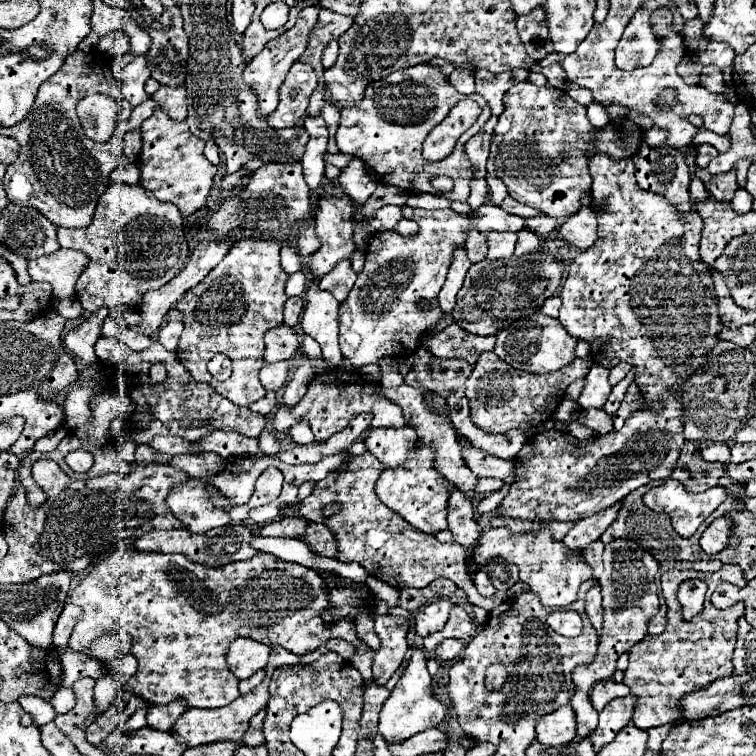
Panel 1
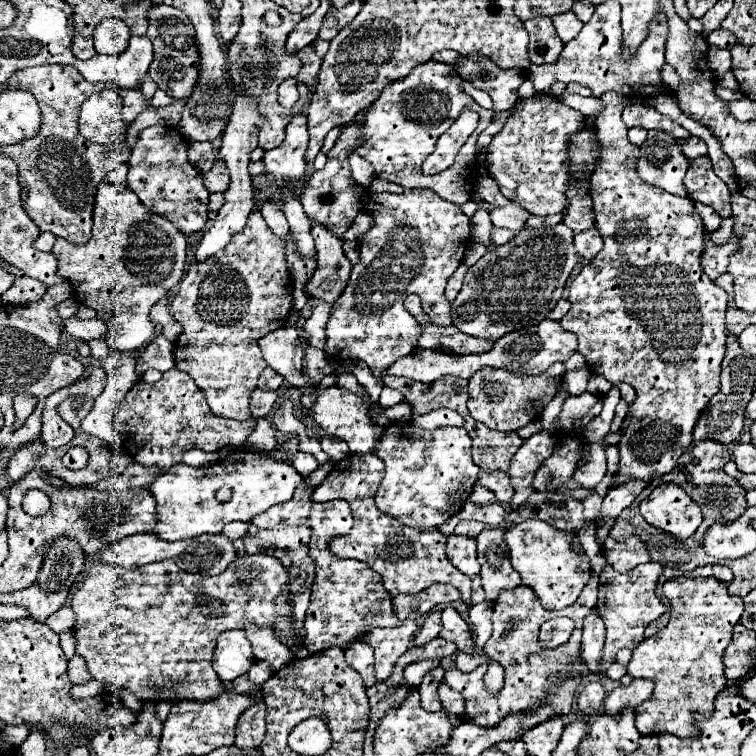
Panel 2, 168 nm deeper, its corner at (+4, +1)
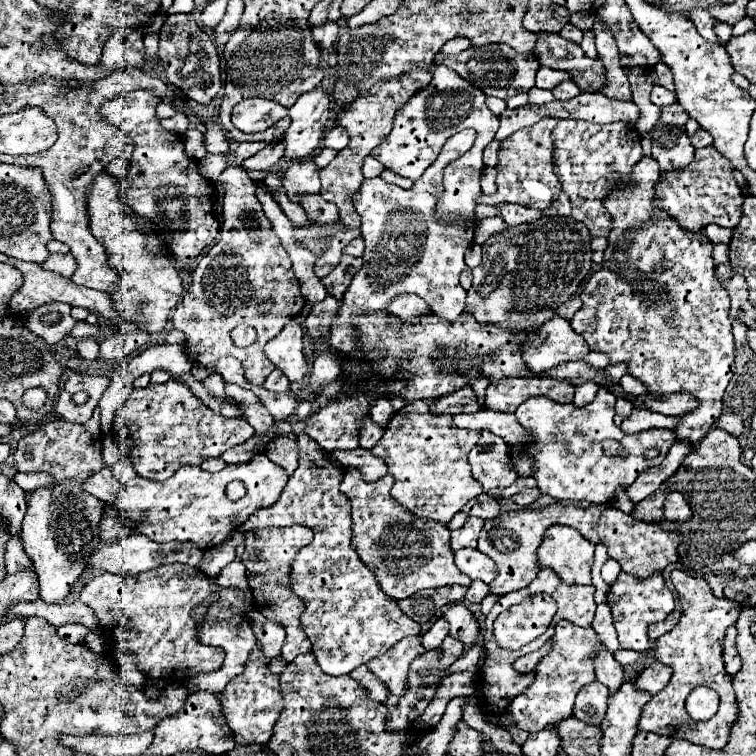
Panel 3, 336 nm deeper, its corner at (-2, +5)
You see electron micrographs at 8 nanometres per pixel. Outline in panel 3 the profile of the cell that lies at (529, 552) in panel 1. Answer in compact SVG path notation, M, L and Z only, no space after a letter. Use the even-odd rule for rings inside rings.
M552 524L538 546L538 564L558 574L564 584L590 584L590 568L594 562L594 544L570 526Z

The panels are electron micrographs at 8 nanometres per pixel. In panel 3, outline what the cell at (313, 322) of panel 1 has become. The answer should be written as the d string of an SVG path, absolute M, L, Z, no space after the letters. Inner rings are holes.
M312 162L292 164L282 176L282 186L286 188L286 194L292 202L302 202L302 196L318 194L320 192L318 166Z

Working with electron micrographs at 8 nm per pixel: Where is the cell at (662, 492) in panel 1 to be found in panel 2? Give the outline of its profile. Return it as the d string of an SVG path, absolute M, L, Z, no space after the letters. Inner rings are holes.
M660 484L640 504L640 512L648 524L670 532L678 538L688 538L702 522L700 506L676 484Z

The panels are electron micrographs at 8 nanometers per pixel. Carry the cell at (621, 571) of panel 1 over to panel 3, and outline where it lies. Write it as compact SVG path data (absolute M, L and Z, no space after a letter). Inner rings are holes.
M620 572L618 580L608 590L606 602L614 616L614 628L618 632L620 646L630 648L630 650L640 650L640 652L646 652L650 646L648 626L654 622L666 620L666 616L674 610L674 596L666 588L662 572L654 572L650 574L650 578L644 578L644 580L638 580L636 576Z

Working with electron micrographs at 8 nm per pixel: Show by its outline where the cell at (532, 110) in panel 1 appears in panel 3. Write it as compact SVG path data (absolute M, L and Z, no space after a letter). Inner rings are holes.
M548 116L548 118L542 118L540 122L536 122L534 126L522 128L522 130L514 132L512 136L508 136L506 140L502 140L496 166L498 192L494 196L480 194L476 198L476 202L482 202L482 204L516 202L516 204L524 204L528 208L546 210L552 204L554 196L562 190L560 180L554 174L554 162L552 162L552 154L554 154L552 130L556 128L558 122L560 122L558 118Z

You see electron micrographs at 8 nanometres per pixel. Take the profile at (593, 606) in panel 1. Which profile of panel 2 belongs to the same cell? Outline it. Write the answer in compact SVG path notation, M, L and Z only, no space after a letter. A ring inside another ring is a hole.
M592 610L584 618L584 634L582 634L582 658L588 664L588 670L592 674L600 672L600 660L602 660L602 646L604 646L604 622Z

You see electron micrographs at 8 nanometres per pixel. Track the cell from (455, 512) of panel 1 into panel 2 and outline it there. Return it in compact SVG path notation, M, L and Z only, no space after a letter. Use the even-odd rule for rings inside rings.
M450 536L446 544L448 560L466 576L480 574L480 564L476 558L476 540L468 540L468 536Z

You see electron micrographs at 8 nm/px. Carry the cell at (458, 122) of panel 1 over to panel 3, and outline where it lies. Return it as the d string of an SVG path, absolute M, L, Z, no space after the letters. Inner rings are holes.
M472 128L454 134L444 144L440 156L426 168L422 178L416 180L410 190L390 186L382 178L372 178L364 180L360 190L354 194L354 208L362 216L360 230L366 250L362 256L364 264L350 282L350 288L344 292L338 316L330 326L328 344L338 352L356 358L366 356L366 352L358 348L360 336L356 334L352 320L372 310L386 312L386 306L406 292L416 292L426 304L431 304L431 312L450 322L462 314L466 290L460 286L458 278L466 268L464 254L474 242L474 224L466 228L460 222L444 224L442 220L436 220L436 204L444 192L442 170L446 164L468 152L474 138L476 134Z

